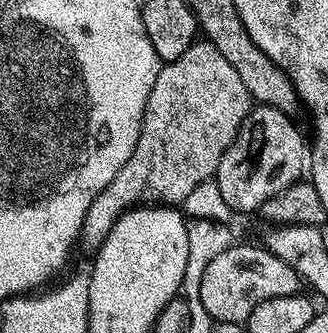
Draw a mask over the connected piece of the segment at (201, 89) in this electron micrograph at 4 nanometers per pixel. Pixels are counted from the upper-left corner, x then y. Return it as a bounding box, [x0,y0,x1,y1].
[79,39,251,255]

